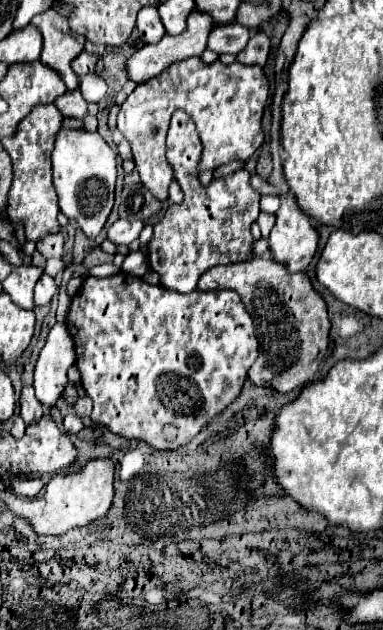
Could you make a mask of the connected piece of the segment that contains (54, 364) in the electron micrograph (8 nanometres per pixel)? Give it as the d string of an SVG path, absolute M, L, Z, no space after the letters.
M54 324L34 370L36 398L44 406L54 406L68 384L66 372L76 362L72 356L72 344L74 340L68 334L66 324Z

